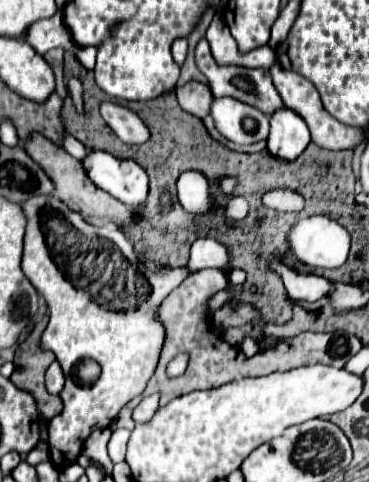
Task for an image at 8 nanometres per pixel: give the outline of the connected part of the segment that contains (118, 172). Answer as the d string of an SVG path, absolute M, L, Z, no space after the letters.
M86 148L88 150L88 156L82 160L82 166L84 166L84 172L86 176L98 184L98 188L106 190L110 196L114 196L116 200L132 206L132 208L138 208L146 196L148 196L148 176L146 172L142 172L142 168L134 162L134 160L122 160L122 158L116 158L104 150L92 150L92 148Z

